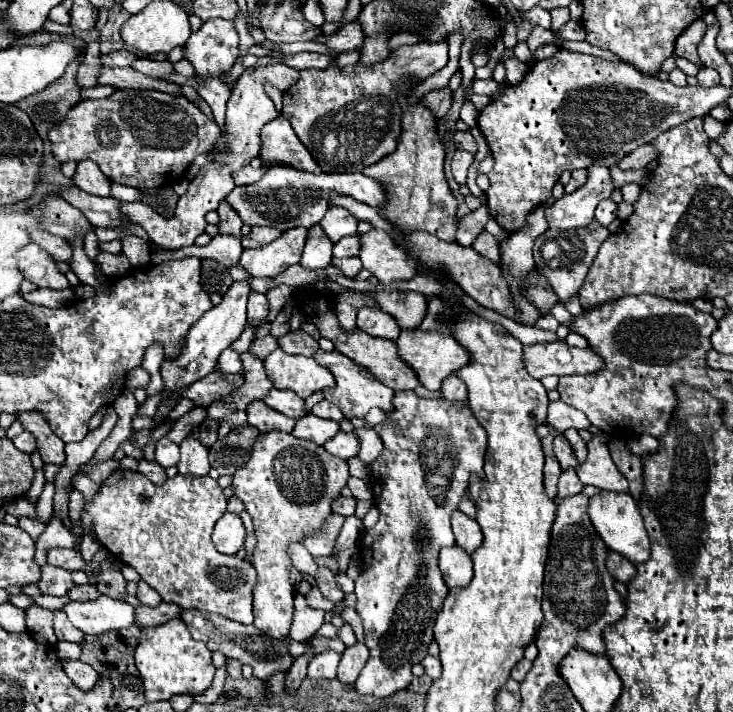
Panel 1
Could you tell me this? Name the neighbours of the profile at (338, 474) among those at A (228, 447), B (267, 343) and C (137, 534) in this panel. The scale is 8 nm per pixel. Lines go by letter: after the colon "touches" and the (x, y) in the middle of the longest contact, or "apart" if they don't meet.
A: touches (250, 454)
B: apart
C: touches (253, 589)

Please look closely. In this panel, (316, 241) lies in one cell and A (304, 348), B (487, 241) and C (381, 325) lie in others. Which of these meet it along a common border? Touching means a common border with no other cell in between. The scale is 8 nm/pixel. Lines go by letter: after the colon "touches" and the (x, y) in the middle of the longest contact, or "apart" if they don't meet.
A: apart
B: apart
C: apart

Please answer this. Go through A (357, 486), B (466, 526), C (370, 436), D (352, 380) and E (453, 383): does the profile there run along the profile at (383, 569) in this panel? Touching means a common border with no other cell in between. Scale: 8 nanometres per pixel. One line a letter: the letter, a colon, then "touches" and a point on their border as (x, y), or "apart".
A: touches (372, 490)
B: touches (451, 527)
C: touches (381, 442)
D: touches (392, 403)
E: touches (454, 400)

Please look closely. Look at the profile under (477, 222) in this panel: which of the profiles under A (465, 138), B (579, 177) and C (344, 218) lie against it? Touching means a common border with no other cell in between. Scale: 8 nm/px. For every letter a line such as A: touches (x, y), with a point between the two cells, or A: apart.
A: apart
B: apart
C: apart

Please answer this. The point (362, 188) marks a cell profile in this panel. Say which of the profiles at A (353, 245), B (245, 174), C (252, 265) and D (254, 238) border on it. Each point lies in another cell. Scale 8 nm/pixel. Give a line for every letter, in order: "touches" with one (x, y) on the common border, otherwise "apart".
A: apart
B: touches (254, 182)
C: touches (295, 227)
D: touches (268, 226)

